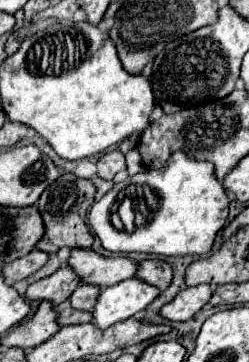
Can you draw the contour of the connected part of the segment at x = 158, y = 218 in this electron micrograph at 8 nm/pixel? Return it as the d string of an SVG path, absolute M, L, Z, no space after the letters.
M184 152L168 158L160 170L144 170L116 184L94 202L88 222L110 252L146 252L164 256L208 254L228 218L228 192L214 174L212 162L192 160Z

